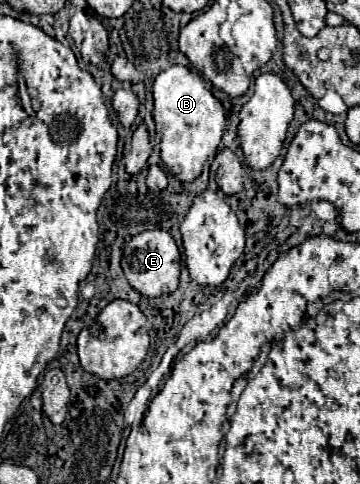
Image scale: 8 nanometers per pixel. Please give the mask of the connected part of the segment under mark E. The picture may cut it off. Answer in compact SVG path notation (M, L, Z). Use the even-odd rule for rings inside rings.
M147 230L133 236L131 242L123 250L121 266L129 284L143 296L149 296L149 298L163 296L163 294L175 292L179 286L181 254L173 236L167 230Z

